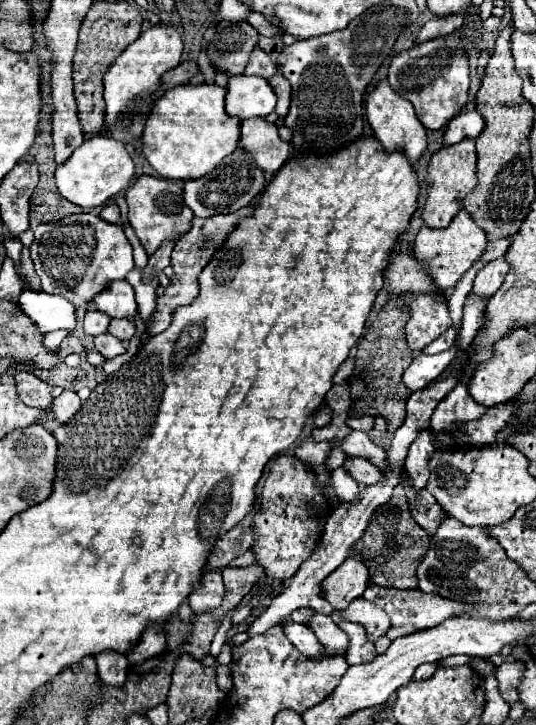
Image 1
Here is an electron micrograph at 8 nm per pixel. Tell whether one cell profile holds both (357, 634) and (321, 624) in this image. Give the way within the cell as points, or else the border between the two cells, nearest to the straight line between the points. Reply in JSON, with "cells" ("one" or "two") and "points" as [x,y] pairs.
{"cells":"two","points":[[331,616],[336,621],[336,624],[343,631],[345,631],[345,633],[347,633],[350,639],[349,650],[347,651],[347,654],[344,656]]}

